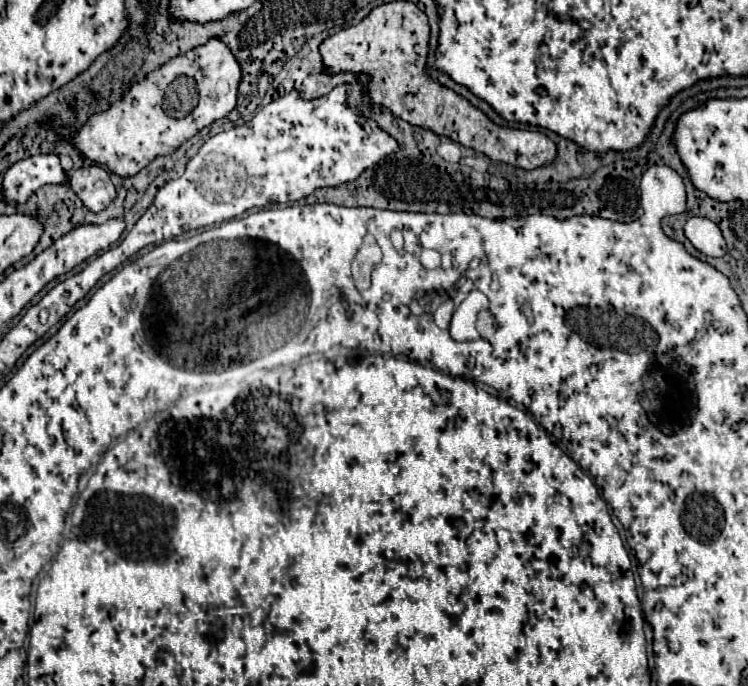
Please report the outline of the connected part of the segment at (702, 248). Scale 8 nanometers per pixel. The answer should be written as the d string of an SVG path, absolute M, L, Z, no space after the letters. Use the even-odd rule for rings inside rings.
M689 218L685 224L685 236L705 256L721 258L727 252L727 244L719 226L709 218Z

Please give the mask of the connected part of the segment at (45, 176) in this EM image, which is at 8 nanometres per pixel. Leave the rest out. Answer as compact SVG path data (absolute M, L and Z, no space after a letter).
M31 156L27 160L15 162L7 170L1 196L13 204L23 204L39 186L63 180L65 172L57 156Z

